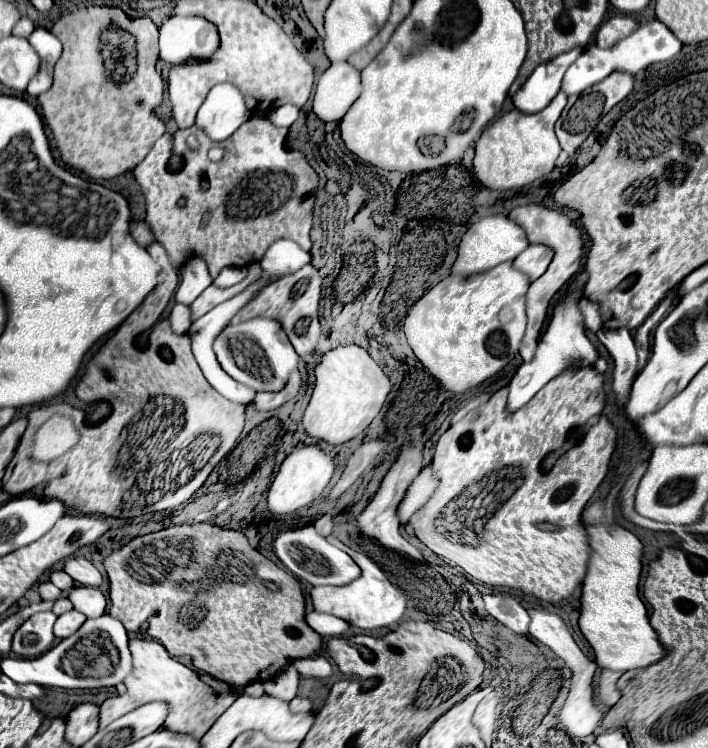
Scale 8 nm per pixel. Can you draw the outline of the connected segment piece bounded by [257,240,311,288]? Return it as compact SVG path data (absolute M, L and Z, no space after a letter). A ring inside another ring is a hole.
M277 240L275 244L271 244L271 248L261 258L265 276L261 282L257 282L257 286L261 288L267 280L279 278L281 274L291 274L293 270L299 270L301 266L309 262L311 262L309 252L299 248L293 240Z

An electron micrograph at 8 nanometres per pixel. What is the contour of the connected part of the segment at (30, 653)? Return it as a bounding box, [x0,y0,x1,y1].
[13,612,57,658]

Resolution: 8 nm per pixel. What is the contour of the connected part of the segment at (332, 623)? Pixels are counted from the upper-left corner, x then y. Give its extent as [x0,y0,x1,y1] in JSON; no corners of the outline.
[307,618,349,636]

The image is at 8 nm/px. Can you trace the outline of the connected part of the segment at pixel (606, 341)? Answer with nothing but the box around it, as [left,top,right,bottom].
[597,330,637,406]

